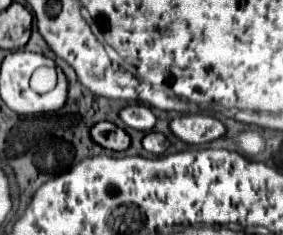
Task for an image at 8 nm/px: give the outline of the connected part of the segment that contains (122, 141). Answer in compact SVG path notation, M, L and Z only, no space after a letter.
M108 121L96 123L90 129L90 135L100 147L110 149L110 151L126 151L130 147L130 137L126 135L126 131Z

